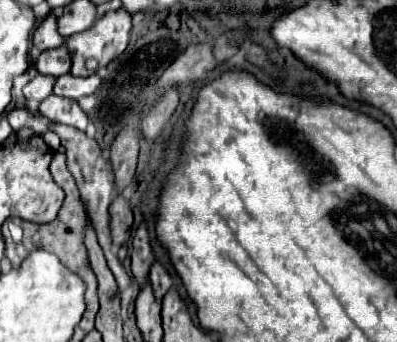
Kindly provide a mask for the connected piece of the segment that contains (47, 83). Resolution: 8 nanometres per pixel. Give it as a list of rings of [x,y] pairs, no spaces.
[[[38,74],[36,78],[32,78],[32,80],[24,86],[24,96],[26,96],[26,100],[30,100],[30,102],[42,102],[44,98],[48,98],[48,96],[52,94],[54,84],[56,84],[56,78]]]

